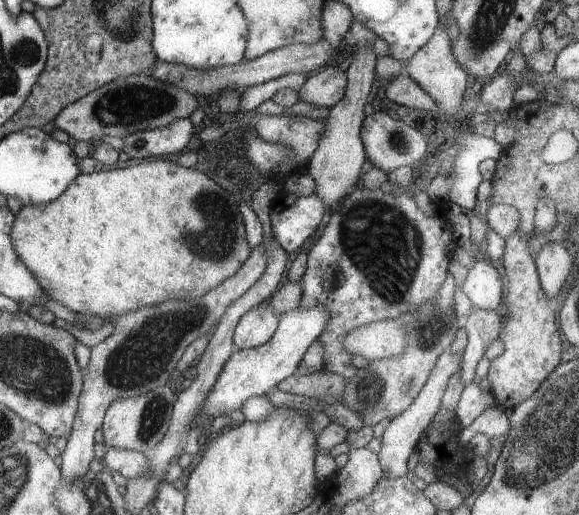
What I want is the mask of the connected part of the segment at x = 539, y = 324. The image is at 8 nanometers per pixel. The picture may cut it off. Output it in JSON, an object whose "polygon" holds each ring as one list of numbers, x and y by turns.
{"polygon":[[516,231,506,239,504,257,500,260,503,272,510,278,508,283,508,311,501,325,499,339,505,349,502,356,491,361,487,374,490,391,498,407,504,411,512,409,521,401,537,391,540,384,562,362,562,341,559,323,556,321,554,302,547,299,542,290,534,256,528,250,527,243,533,235,522,236]]}

